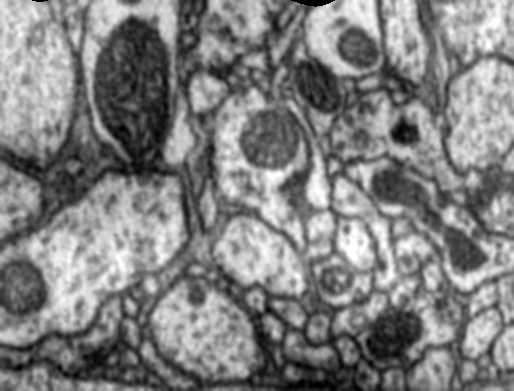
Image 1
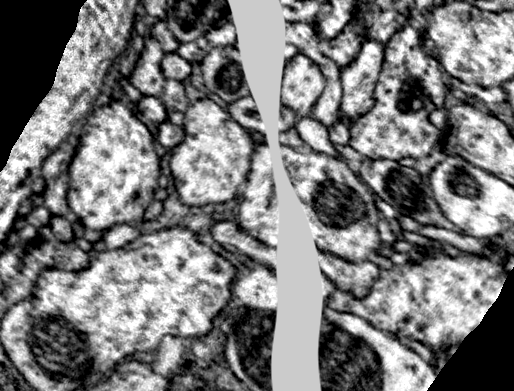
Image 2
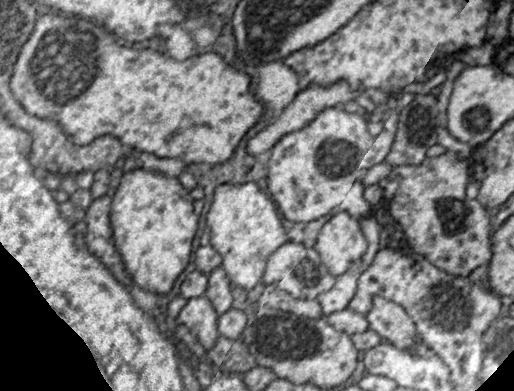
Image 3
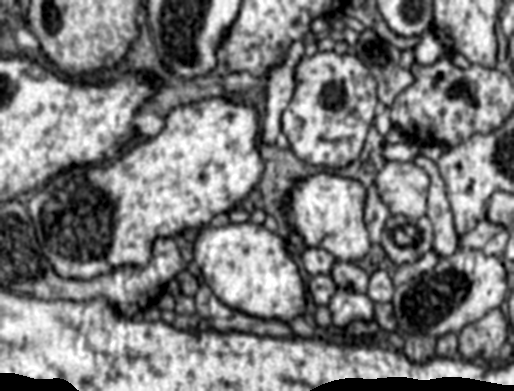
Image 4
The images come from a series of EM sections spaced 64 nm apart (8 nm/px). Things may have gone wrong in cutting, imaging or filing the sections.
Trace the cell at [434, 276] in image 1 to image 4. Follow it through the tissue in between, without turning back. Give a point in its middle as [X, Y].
[497, 246]

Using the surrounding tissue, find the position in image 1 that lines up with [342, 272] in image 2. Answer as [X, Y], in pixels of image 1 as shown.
[210, 111]

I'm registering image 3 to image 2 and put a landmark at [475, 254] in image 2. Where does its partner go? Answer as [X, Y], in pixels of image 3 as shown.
[463, 46]

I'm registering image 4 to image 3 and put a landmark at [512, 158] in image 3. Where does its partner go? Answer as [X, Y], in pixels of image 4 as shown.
[465, 6]

